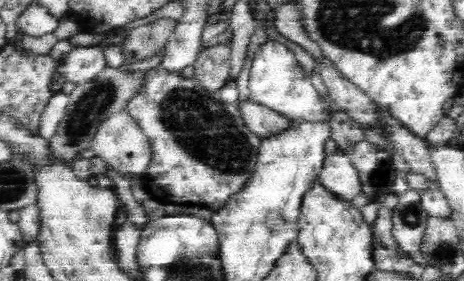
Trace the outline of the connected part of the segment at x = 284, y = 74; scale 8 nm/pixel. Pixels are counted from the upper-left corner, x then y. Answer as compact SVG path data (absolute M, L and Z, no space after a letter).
M268 40L259 46L255 51L252 60L248 88L250 90L249 99L251 101L256 102L261 106L266 106L288 119L309 119L309 121L320 121L325 117L329 117L328 114L324 114L322 102L320 102L320 98L318 98L319 95L311 83L311 76L308 76L307 73L305 73L303 67L301 67L297 59L295 59L293 51L291 51L291 49L284 43Z

